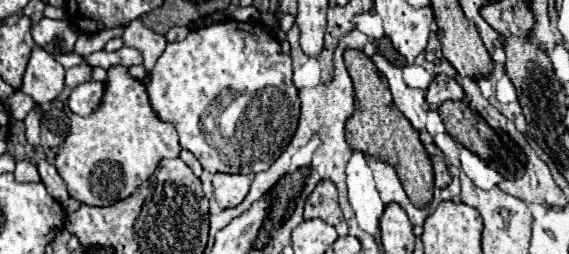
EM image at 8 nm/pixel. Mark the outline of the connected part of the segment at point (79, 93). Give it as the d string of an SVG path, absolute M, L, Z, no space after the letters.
M88 81L88 83L80 83L78 87L72 89L68 105L76 115L90 115L92 111L96 111L96 107L100 105L104 93L104 85L98 81Z

